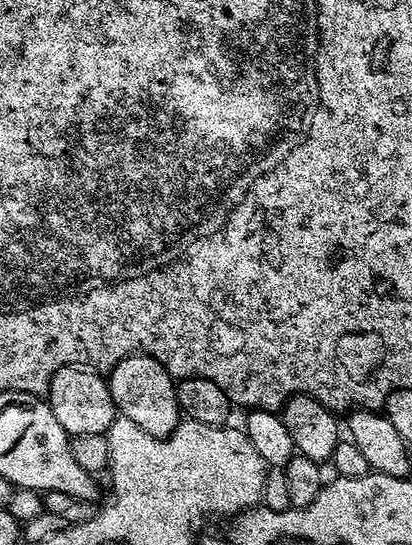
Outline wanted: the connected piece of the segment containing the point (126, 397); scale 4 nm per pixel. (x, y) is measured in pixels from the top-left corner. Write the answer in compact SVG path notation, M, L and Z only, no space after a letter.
M137 354L119 360L107 377L108 389L119 415L124 416L134 426L146 430L146 434L171 436L182 419L176 397L174 377L152 356Z

